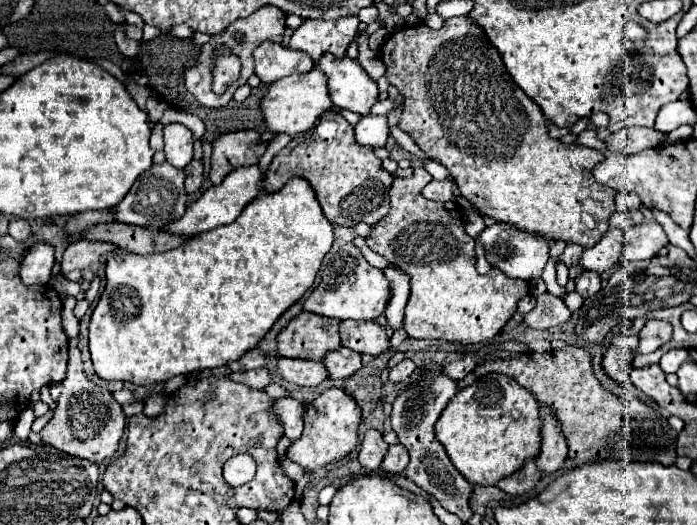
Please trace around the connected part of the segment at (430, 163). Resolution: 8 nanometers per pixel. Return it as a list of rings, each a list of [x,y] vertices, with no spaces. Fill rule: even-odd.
[[[426,160],[424,168],[432,174],[434,180],[450,180],[450,172],[442,164],[436,164],[434,160]]]

